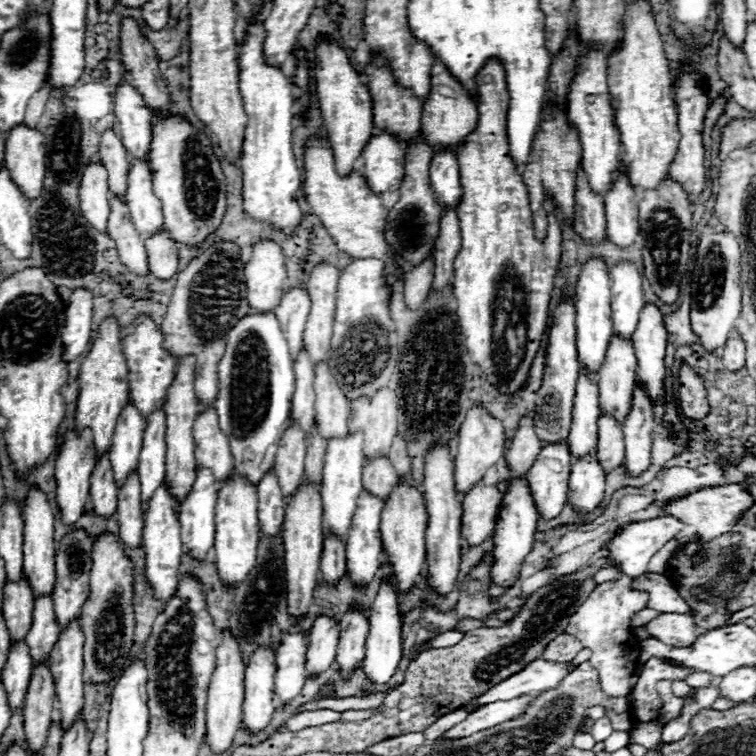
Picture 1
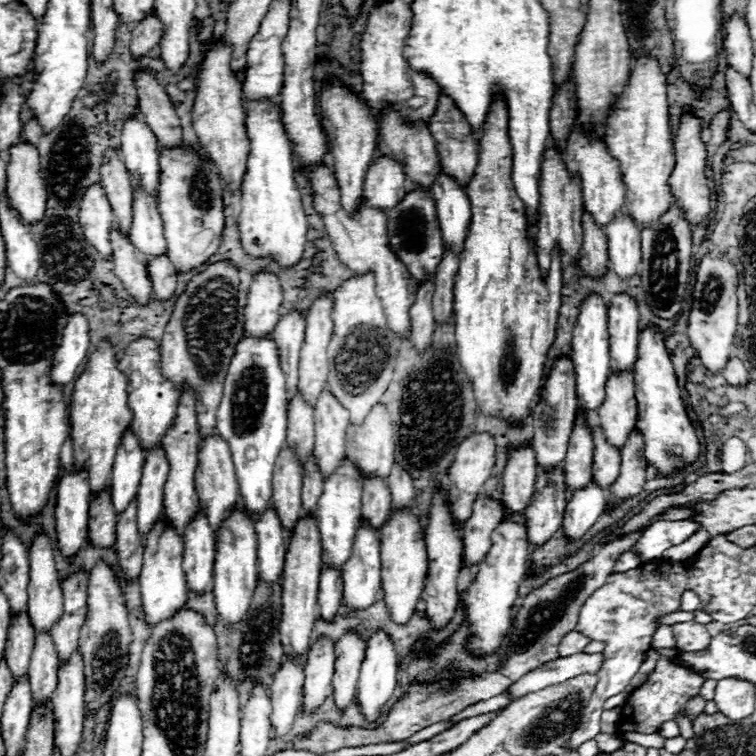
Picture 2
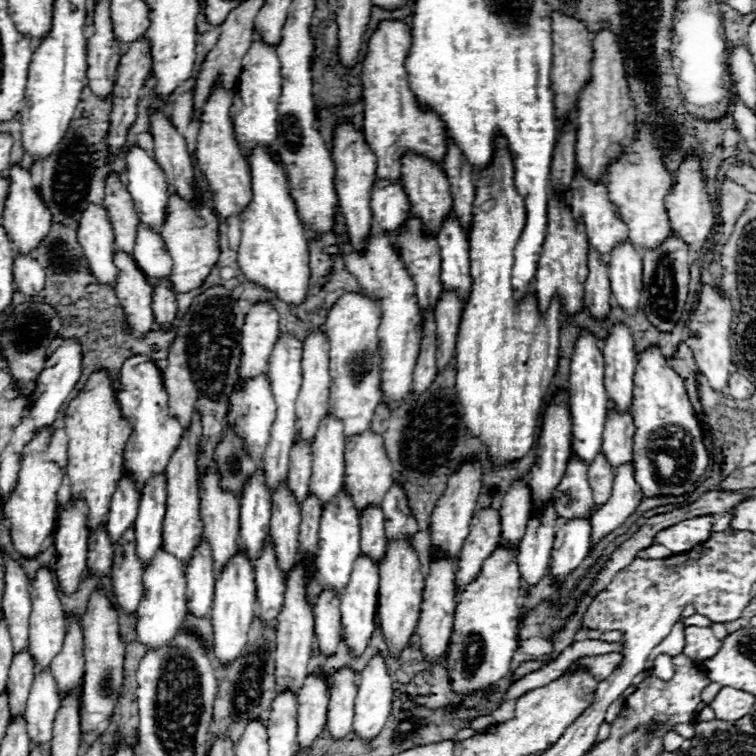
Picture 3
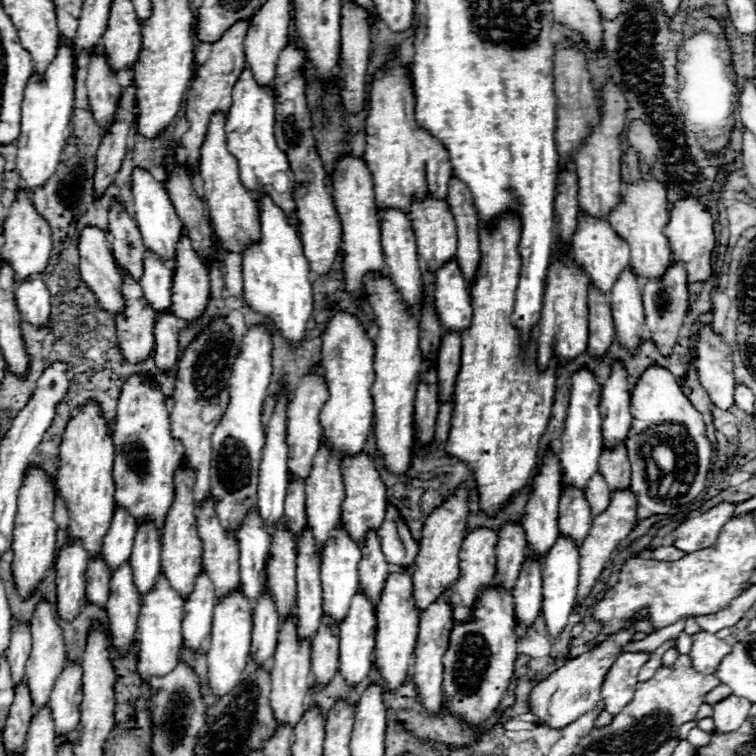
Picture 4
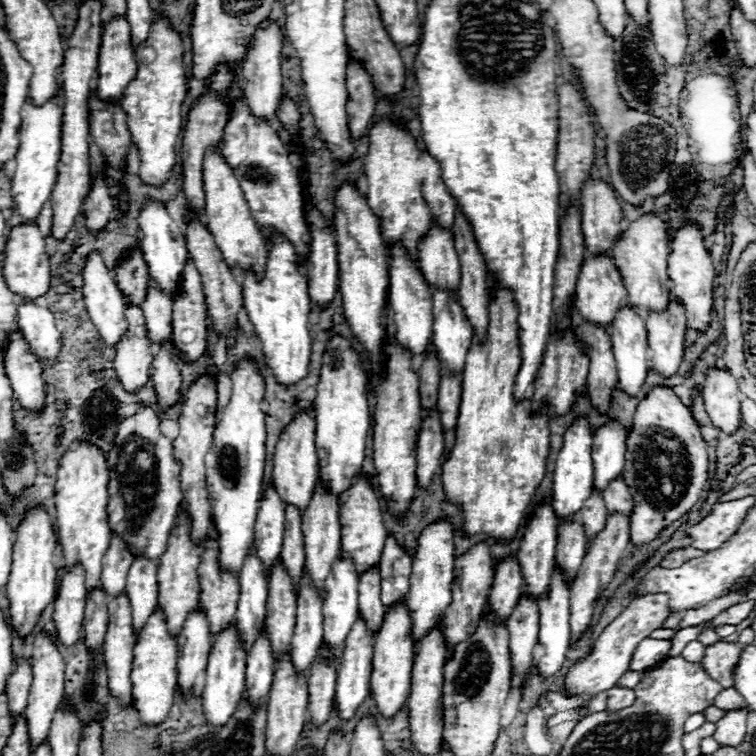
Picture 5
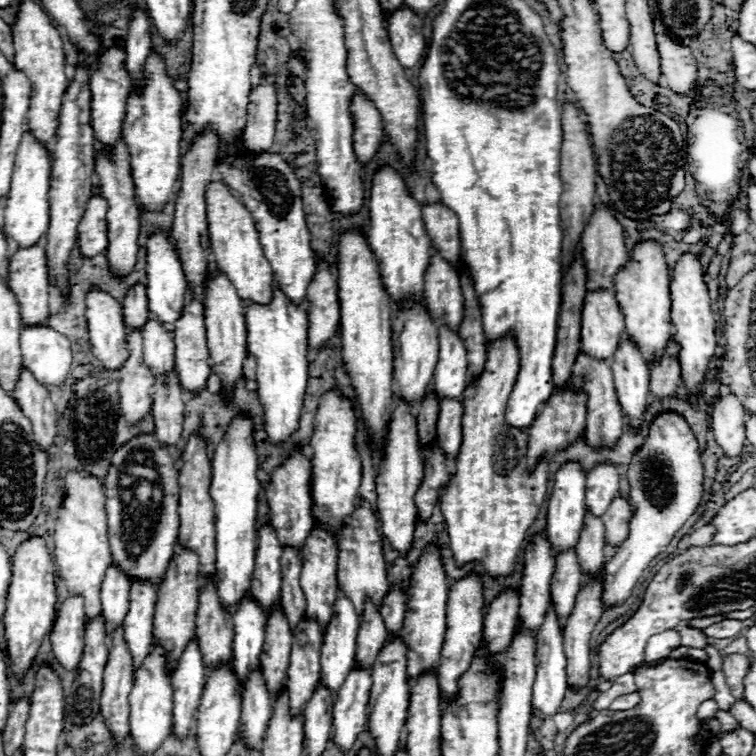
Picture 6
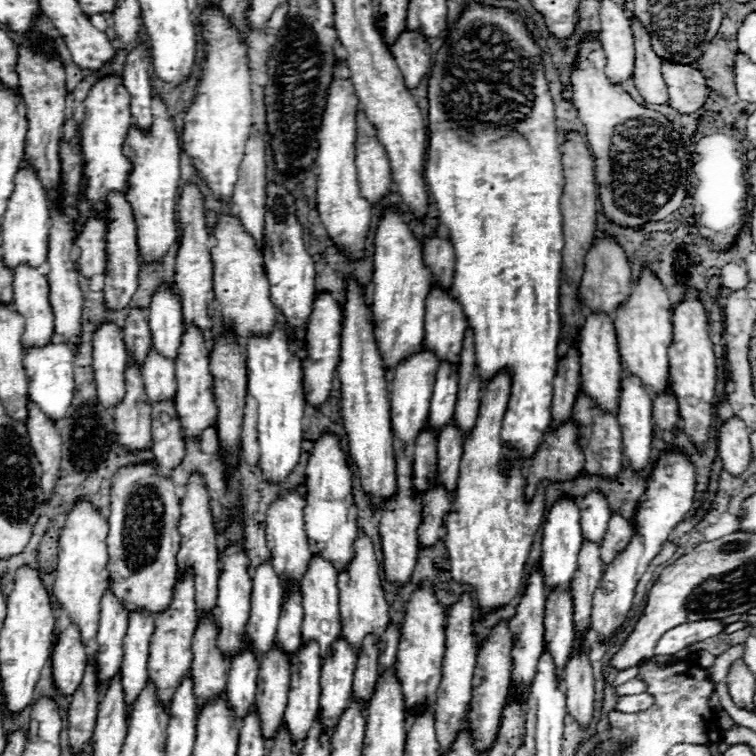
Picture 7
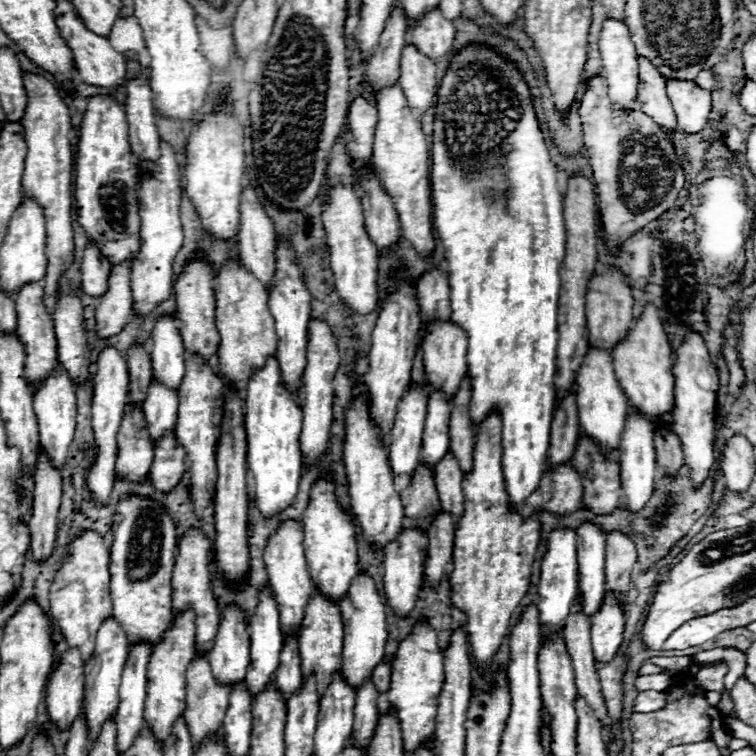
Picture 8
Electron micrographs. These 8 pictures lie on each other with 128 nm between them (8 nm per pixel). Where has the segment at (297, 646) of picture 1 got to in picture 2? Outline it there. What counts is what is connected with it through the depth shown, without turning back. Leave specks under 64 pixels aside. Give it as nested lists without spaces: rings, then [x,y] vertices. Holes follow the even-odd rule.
[[[284,656],[280,670],[270,686],[272,726],[282,736],[290,730],[292,720],[304,700],[304,666],[298,656]]]

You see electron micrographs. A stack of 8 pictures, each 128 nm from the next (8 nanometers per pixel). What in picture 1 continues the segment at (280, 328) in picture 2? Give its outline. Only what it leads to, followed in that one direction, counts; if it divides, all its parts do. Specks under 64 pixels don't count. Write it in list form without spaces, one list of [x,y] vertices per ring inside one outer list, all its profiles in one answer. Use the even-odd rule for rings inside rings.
[[[288,288],[284,290],[280,304],[276,306],[276,316],[282,324],[282,332],[290,344],[292,360],[296,360],[300,346],[302,346],[302,334],[306,316],[310,312],[310,294],[306,288]]]

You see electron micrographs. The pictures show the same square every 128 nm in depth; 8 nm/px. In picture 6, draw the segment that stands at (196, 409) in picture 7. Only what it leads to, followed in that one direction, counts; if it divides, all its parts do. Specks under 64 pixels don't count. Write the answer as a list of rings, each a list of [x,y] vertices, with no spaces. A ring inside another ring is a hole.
[[[194,296],[182,308],[182,316],[174,330],[176,340],[176,370],[182,388],[188,392],[198,392],[206,386],[210,376],[208,366],[208,346],[206,346],[206,326],[204,326],[204,306]]]

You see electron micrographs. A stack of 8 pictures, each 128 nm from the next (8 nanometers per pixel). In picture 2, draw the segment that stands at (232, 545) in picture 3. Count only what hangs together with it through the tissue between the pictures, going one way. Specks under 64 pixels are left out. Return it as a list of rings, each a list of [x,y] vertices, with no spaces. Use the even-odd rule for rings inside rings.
[[[208,434],[202,438],[200,448],[198,448],[198,472],[196,472],[196,488],[200,496],[200,506],[206,508],[210,526],[216,530],[218,524],[222,522],[224,514],[238,504],[238,480],[234,474],[234,464],[230,456],[228,442],[222,440],[218,434]]]

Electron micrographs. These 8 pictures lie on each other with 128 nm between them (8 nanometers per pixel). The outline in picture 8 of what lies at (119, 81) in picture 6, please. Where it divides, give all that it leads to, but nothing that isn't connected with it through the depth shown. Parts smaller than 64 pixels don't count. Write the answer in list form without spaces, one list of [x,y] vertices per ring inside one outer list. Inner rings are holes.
[[[108,94],[90,98],[82,124],[80,142],[76,148],[76,208],[78,222],[86,228],[88,238],[94,240],[100,252],[118,264],[134,260],[138,254],[138,204],[136,204],[136,176],[138,168],[128,144],[128,120],[124,108]]]

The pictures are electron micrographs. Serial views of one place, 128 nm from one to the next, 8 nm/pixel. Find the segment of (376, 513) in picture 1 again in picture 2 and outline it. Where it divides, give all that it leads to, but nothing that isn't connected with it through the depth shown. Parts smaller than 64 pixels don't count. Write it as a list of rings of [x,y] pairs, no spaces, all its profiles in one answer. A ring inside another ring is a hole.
[[[364,518],[358,524],[358,532],[354,536],[354,548],[350,560],[342,566],[344,576],[344,604],[348,608],[366,608],[380,598],[382,584],[380,584],[380,534],[364,524]]]

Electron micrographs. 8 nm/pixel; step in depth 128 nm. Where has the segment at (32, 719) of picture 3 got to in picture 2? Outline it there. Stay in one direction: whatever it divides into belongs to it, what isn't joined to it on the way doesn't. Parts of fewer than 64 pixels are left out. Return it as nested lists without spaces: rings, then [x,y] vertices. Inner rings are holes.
[[[46,630],[38,632],[34,640],[34,650],[30,656],[30,666],[28,666],[34,702],[50,698],[50,694],[56,688],[58,666],[60,666],[60,660],[50,632]]]

